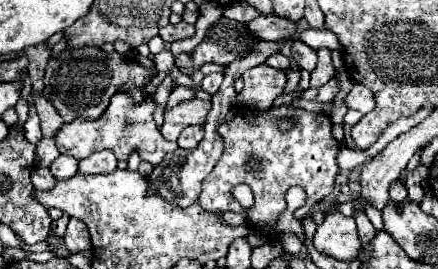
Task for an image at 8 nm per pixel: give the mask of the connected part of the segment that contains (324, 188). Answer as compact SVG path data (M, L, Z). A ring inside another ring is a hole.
M289 103L273 107L265 113L255 113L253 109L245 109L243 105L231 105L223 123L217 127L217 133L223 139L223 155L217 161L215 169L205 177L199 195L199 205L207 211L241 213L243 207L233 199L231 191L235 185L245 183L255 195L255 205L247 211L247 223L257 233L269 235L267 225L275 223L287 207L285 193L289 187L297 185L303 187L307 193L305 205L295 211L297 219L303 219L309 213L309 209L323 197L327 197L335 187L335 177L339 173L337 151L341 149L341 145L331 135L331 119L325 113L309 113L303 109L295 109ZM281 117L295 117L297 125L291 131L281 133L277 127L277 119ZM249 161L257 161L259 167L247 169Z

